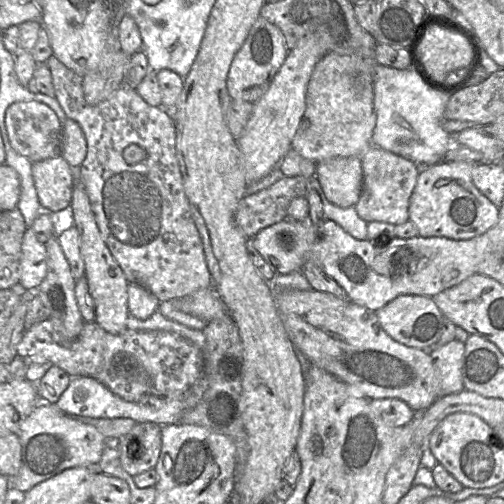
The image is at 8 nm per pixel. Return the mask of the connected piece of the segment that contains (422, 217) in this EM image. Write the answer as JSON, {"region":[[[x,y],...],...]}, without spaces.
{"region":[[[441,161],[420,168],[409,200],[409,221],[416,227],[418,236],[468,240],[496,224],[499,208],[473,184],[472,166],[466,162]]]}

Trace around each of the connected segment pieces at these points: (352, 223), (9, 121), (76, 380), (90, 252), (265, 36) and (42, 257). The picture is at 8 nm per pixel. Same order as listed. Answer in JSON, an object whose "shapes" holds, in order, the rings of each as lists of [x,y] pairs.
{"shapes":[[[[316,178],[310,180],[310,189],[319,194],[327,219],[337,223],[345,232],[357,240],[367,239],[367,223],[358,216],[354,207],[341,208],[328,201]]],[[[38,101],[13,103],[6,111],[5,125],[12,148],[32,163],[62,155],[63,124],[48,105]]],[[[73,377],[67,389],[62,393],[57,403],[63,412],[71,416],[84,416],[89,418],[130,418],[137,423],[154,422],[160,425],[177,424],[184,410],[182,396],[176,398],[163,407],[138,404],[126,401],[111,392],[97,380],[89,377]]],[[[77,175],[75,176],[71,209],[79,233],[80,250],[85,263],[85,277],[94,301],[95,321],[105,331],[120,334],[127,329],[129,282],[103,240],[90,198]]],[[[259,16],[252,25],[244,43],[235,54],[227,76],[227,90],[236,101],[254,104],[268,89],[288,54],[281,30]]],[[[28,228],[22,240],[19,283],[26,290],[38,290],[47,274],[47,252],[35,233]]]]}

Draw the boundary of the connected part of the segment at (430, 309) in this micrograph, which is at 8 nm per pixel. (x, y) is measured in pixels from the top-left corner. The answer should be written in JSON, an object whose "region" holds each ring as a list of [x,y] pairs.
{"region":[[[399,295],[375,313],[385,333],[405,346],[430,350],[440,337],[442,313],[434,303],[433,297]]]}

